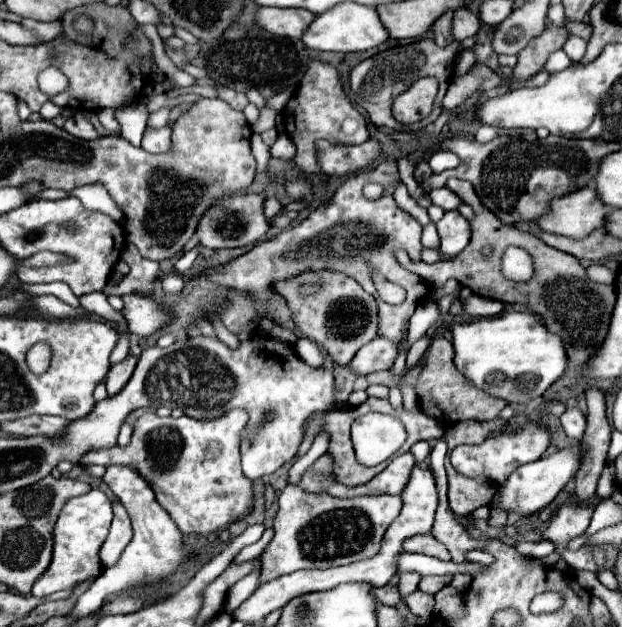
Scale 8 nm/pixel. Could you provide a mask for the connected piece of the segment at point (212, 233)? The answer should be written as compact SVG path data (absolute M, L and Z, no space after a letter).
M234 193L230 197L220 199L206 211L202 221L198 223L196 235L200 243L210 249L218 249L218 247L232 249L232 247L246 247L246 245L258 243L260 239L266 237L270 229L268 219L264 217L264 211L262 211L262 203L264 203L264 197L252 195L252 193Z

